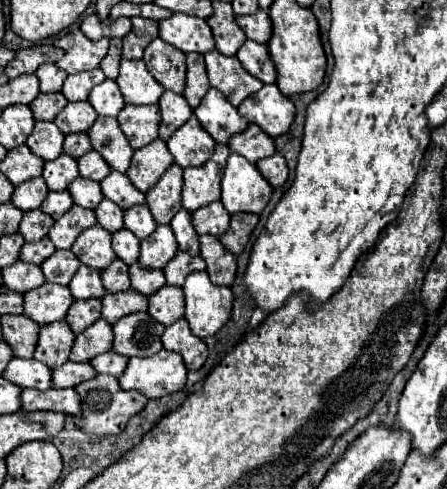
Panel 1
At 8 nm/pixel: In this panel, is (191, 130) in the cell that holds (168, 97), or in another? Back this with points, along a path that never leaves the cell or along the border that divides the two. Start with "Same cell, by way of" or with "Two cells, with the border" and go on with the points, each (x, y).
Two cells, with the border (167, 143), (173, 132), (183, 126), (194, 115)

